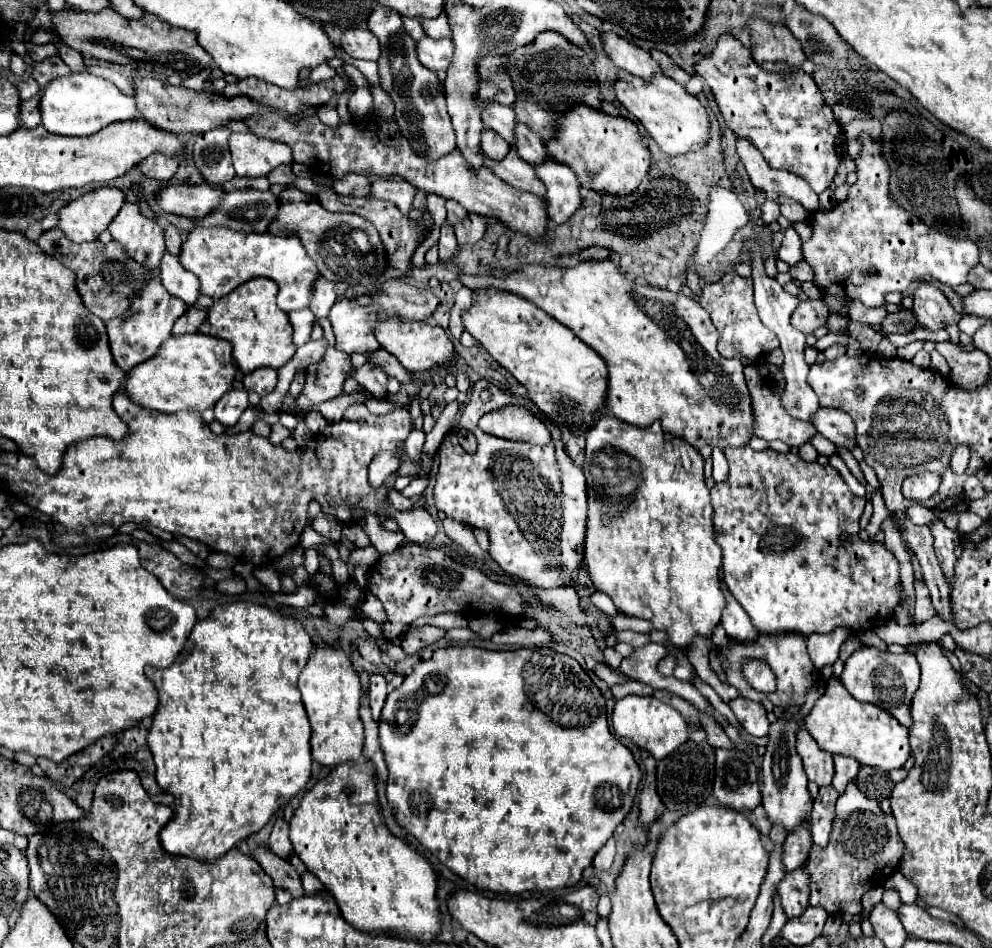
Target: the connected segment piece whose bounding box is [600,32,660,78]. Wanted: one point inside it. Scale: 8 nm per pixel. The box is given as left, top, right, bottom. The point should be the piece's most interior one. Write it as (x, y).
(624, 55)

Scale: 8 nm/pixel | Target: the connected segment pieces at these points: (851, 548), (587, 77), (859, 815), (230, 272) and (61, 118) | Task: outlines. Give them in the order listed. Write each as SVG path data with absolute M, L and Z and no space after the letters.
M748 444L746 446L738 446L732 448L728 446L724 450L724 456L728 460L730 472L728 478L724 482L716 482L710 488L710 496L712 496L712 506L714 506L714 540L716 544L722 548L722 570L724 570L724 582L728 586L728 590L734 594L734 598L742 604L742 608L746 610L746 614L750 616L752 624L756 626L758 632L768 632L768 634L776 634L776 632L798 632L802 636L810 636L814 632L818 634L828 634L834 628L842 626L848 630L858 630L858 628L866 628L872 630L880 624L886 622L886 618L890 618L890 614L896 608L898 602L898 584L900 584L900 564L894 558L894 554L884 546L884 542L864 542L858 532L860 532L860 518L864 512L864 498L858 498L850 492L850 488L846 486L846 482L842 480L842 476L828 464L828 466L820 466L818 462L806 462L802 460L798 454L792 452L776 452L776 450L752 450Z
M552 30L540 32L532 44L518 48L510 56L508 70L512 70L512 82L516 86L516 118L528 122L536 134L550 138L554 134L554 112L564 112L572 104L588 104L600 108L600 82L594 74L588 54Z
M850 782L846 786L846 792L836 802L836 818L834 818L834 826L832 826L830 844L826 848L820 848L814 844L810 860L806 864L808 872L812 874L810 904L822 906L830 914L850 914L850 916L860 914L862 912L862 894L866 894L874 886L884 884L884 880L898 870L900 860L902 860L902 852L904 852L904 842L896 830L894 816L884 814L878 800L868 798L866 794L862 794L858 790L858 786L854 782Z
M196 226L184 240L178 258L188 272L198 276L200 294L212 298L226 296L236 286L248 282L250 278L256 276L272 278L280 288L280 308L284 312L306 308L312 298L312 282L316 282L318 278L316 262L308 258L300 238L276 236L272 232L244 234L244 232L228 230L226 226L218 226L218 228Z
M82 72L82 74L68 74L56 78L46 88L42 88L40 114L42 114L42 126L46 130L52 130L52 134L88 136L88 134L96 134L98 130L106 128L112 122L136 118L136 106L134 100L122 94L112 82Z

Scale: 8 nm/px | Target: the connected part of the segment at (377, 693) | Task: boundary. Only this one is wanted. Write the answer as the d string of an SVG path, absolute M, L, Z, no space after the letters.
M372 674L370 678L370 708L372 708L372 718L378 722L380 712L384 706L388 692L386 692L386 678L382 674Z

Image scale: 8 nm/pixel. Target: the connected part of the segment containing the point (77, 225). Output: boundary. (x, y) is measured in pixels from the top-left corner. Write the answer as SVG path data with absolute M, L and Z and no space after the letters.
M102 184L64 206L60 214L60 230L74 242L94 242L108 228L124 206L126 196L116 184Z

